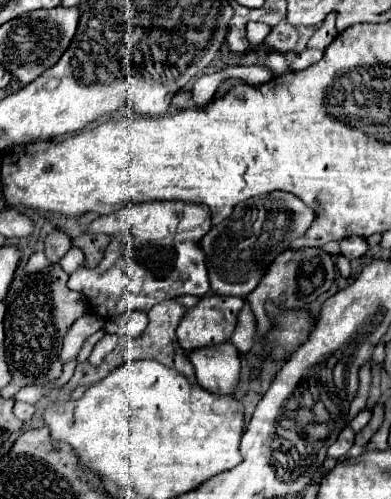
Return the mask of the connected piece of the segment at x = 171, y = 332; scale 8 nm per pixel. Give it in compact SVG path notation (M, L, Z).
M175 298L165 300L165 302L157 304L157 306L153 306L153 308L149 310L149 326L145 328L145 332L143 332L139 338L119 338L119 344L115 346L115 350L113 350L111 354L107 354L107 358L105 358L97 368L91 366L89 362L77 364L73 378L67 382L67 388L73 390L73 388L79 386L79 384L87 384L87 386L89 386L89 384L93 384L93 382L105 378L105 376L107 376L113 368L117 368L119 364L129 362L129 360L145 360L145 358L147 358L147 360L157 360L157 362L161 362L161 364L165 364L165 366L175 368L175 370L181 372L191 384L195 384L197 380L195 380L193 364L189 362L189 358L185 356L185 352L183 352L181 346L177 344L177 336L175 336L175 328L179 326L179 322L181 322L185 310L187 310L187 306L183 306L183 304L181 304L179 300L175 300Z

